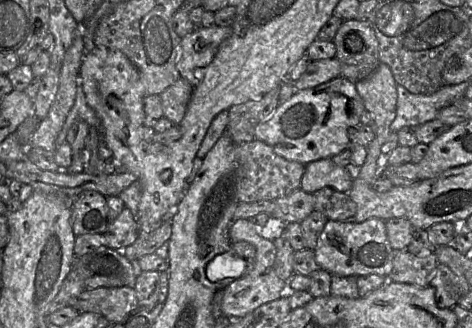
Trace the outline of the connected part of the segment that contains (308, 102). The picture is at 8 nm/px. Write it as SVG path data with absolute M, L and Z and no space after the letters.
M339 76L315 88L295 93L279 105L268 120L256 126L254 135L256 140L269 145L277 155L307 165L321 159L332 159L350 149L351 129L360 126L364 111L356 83Z

